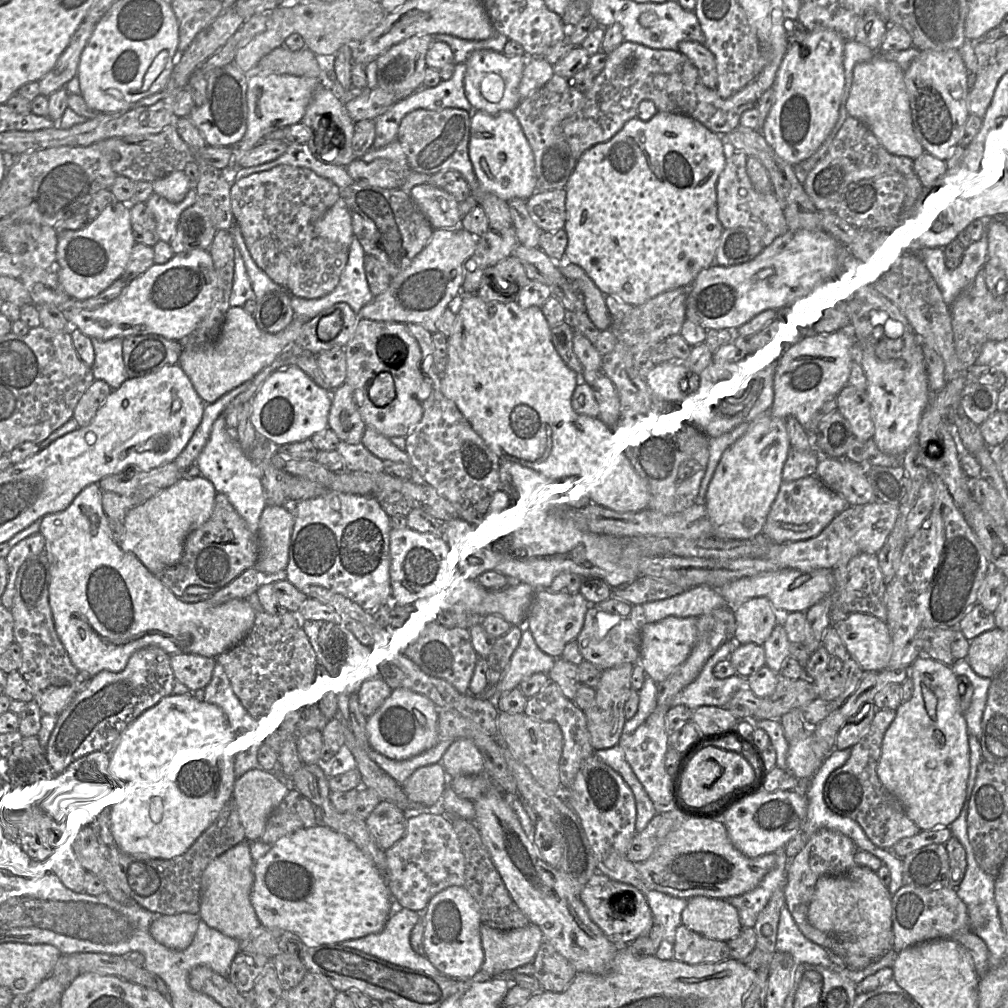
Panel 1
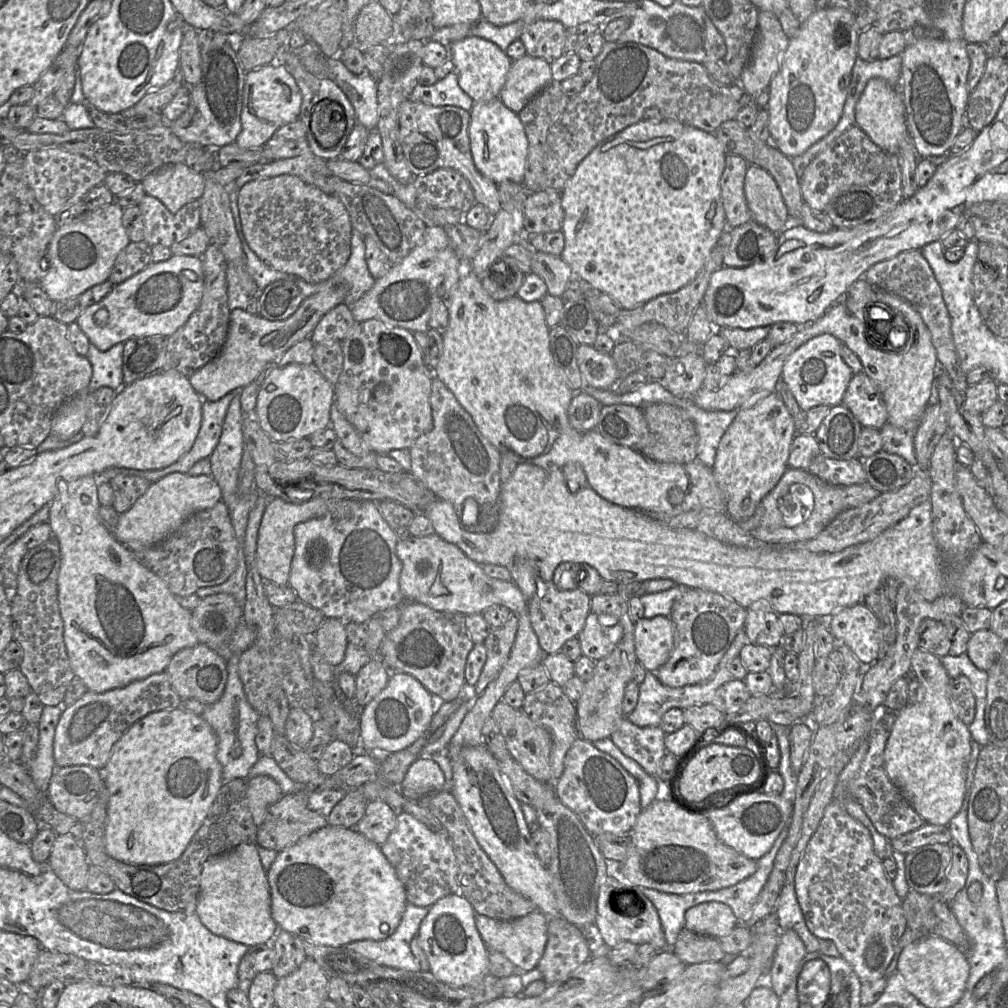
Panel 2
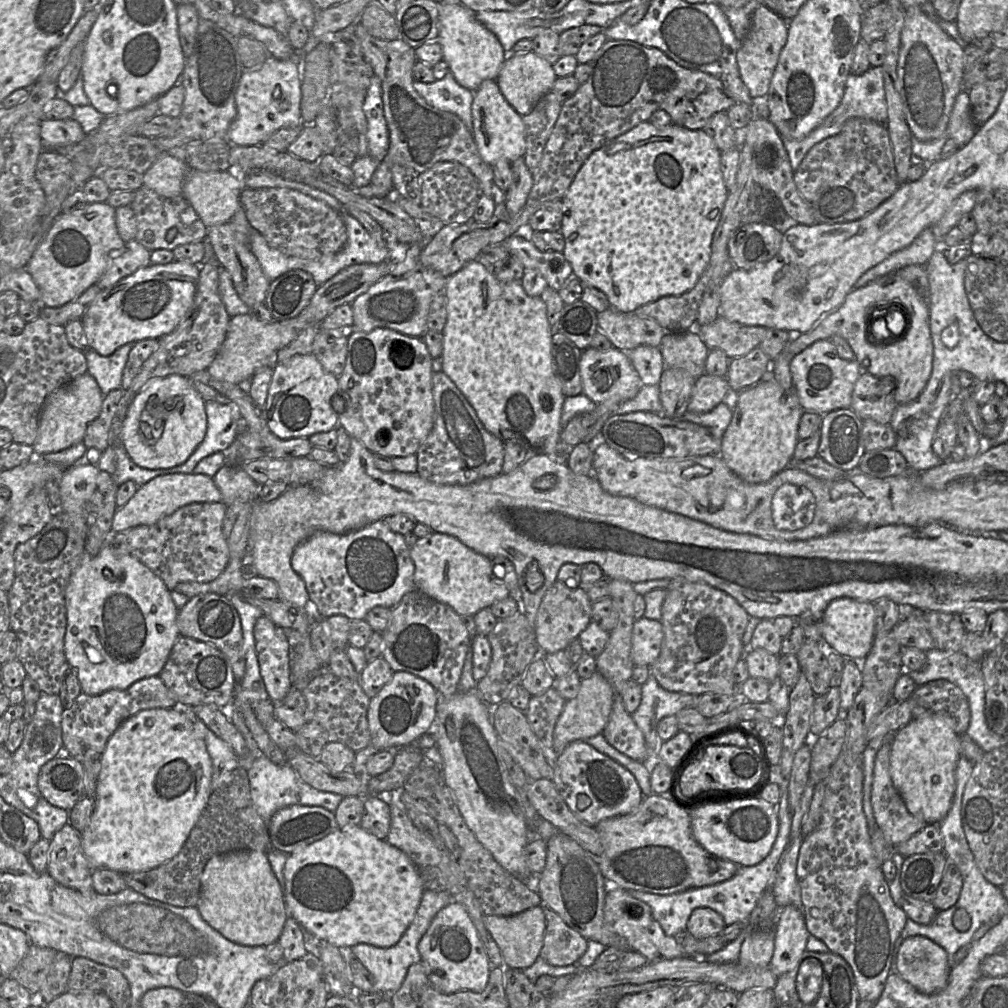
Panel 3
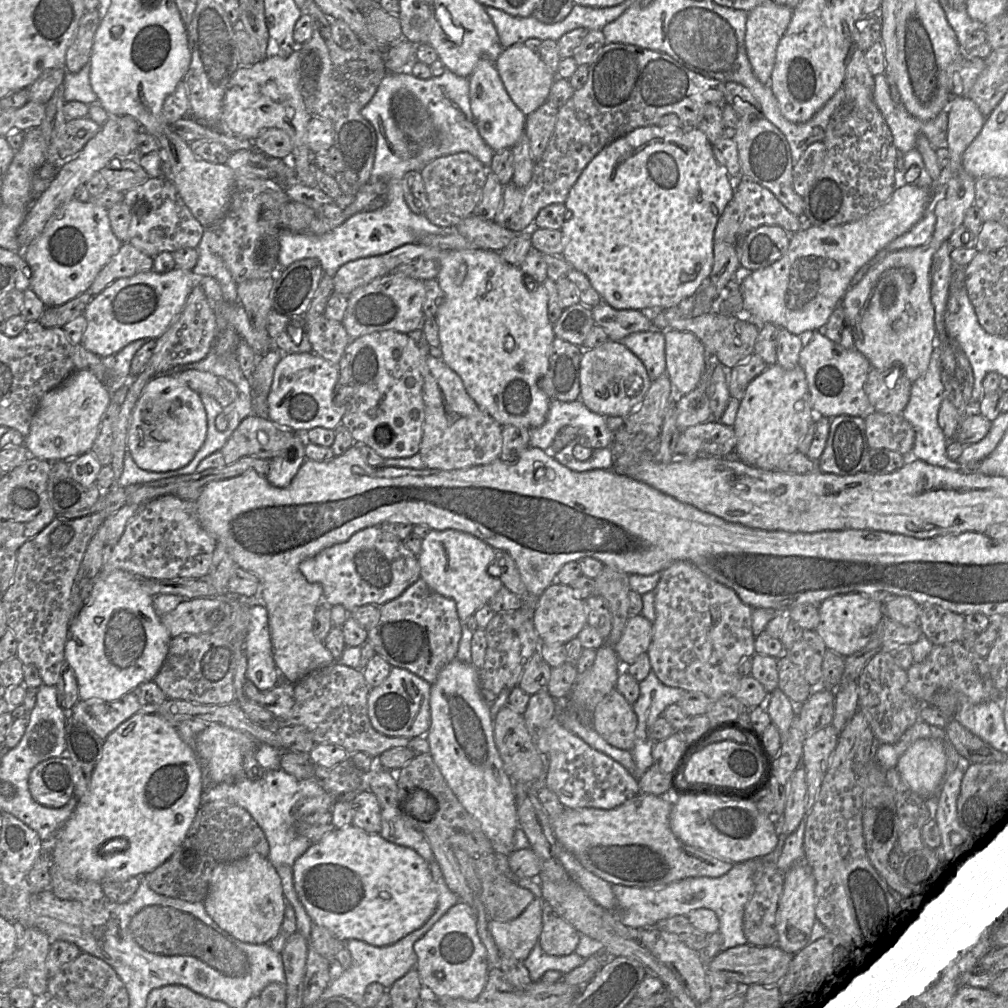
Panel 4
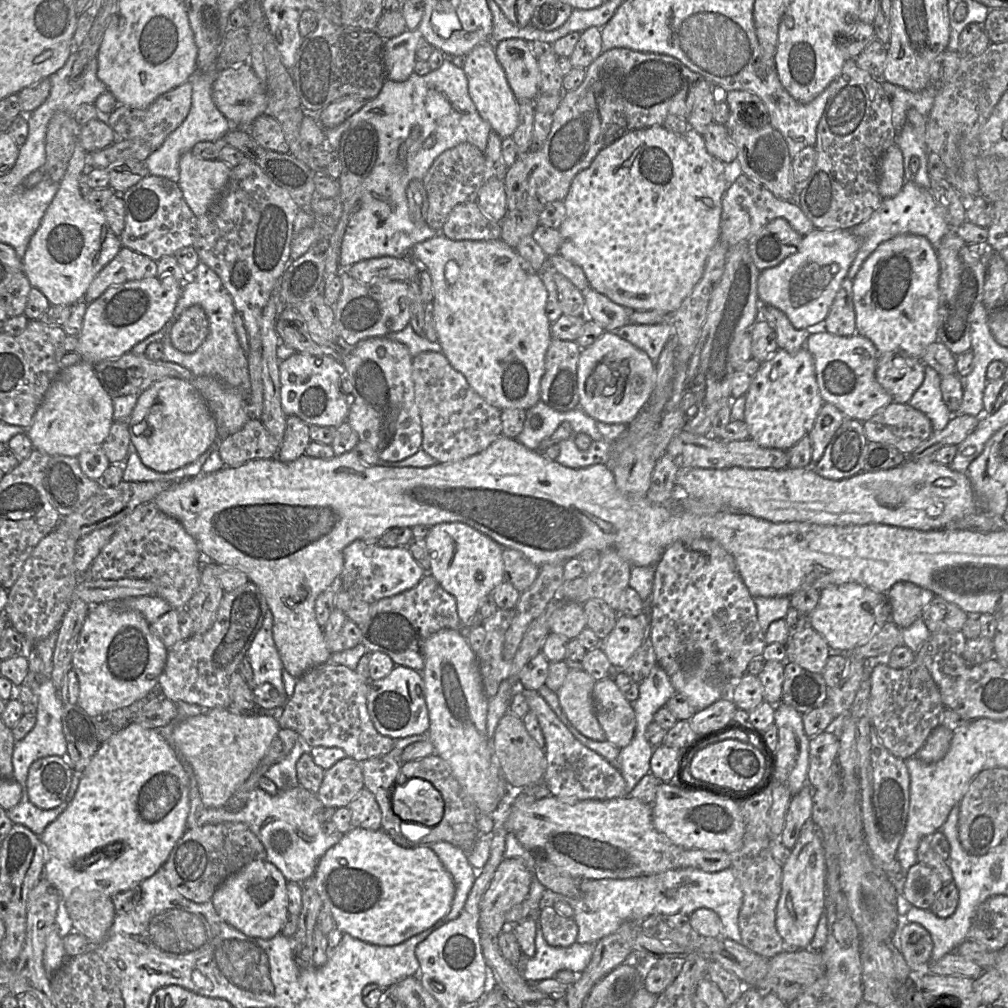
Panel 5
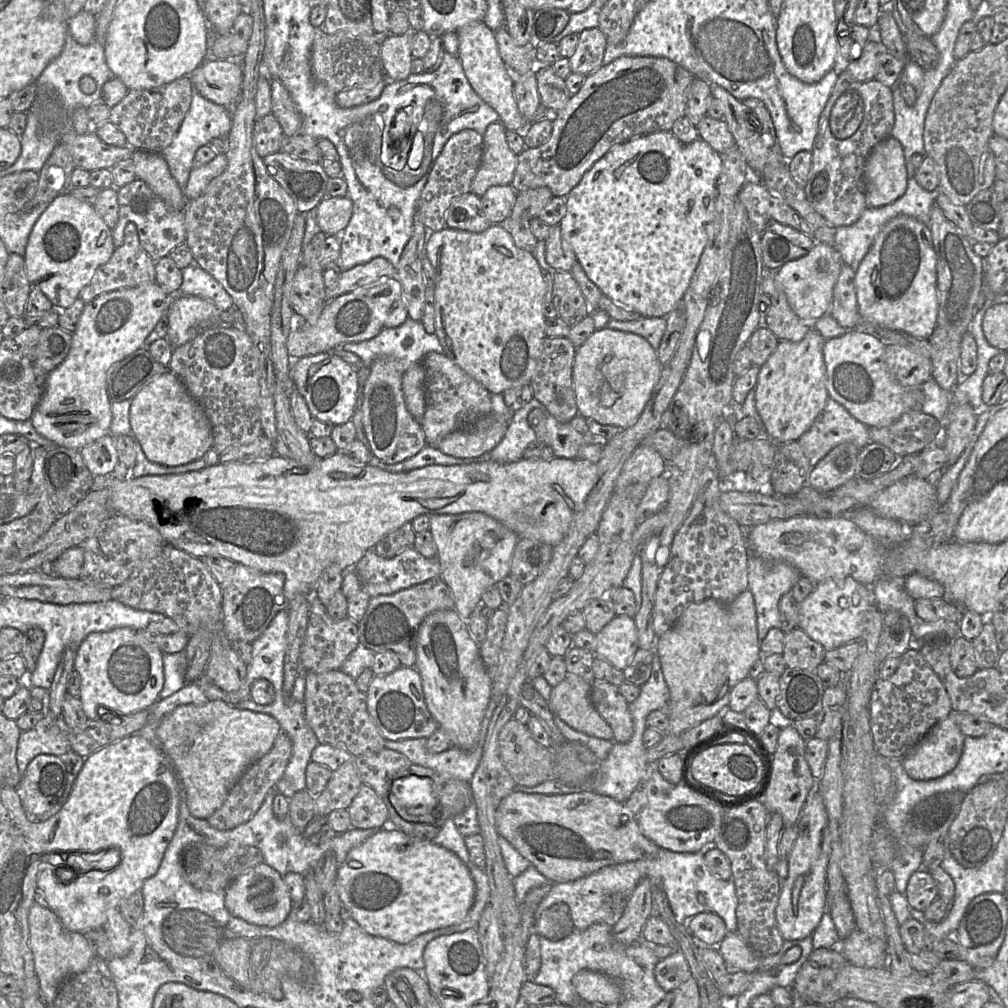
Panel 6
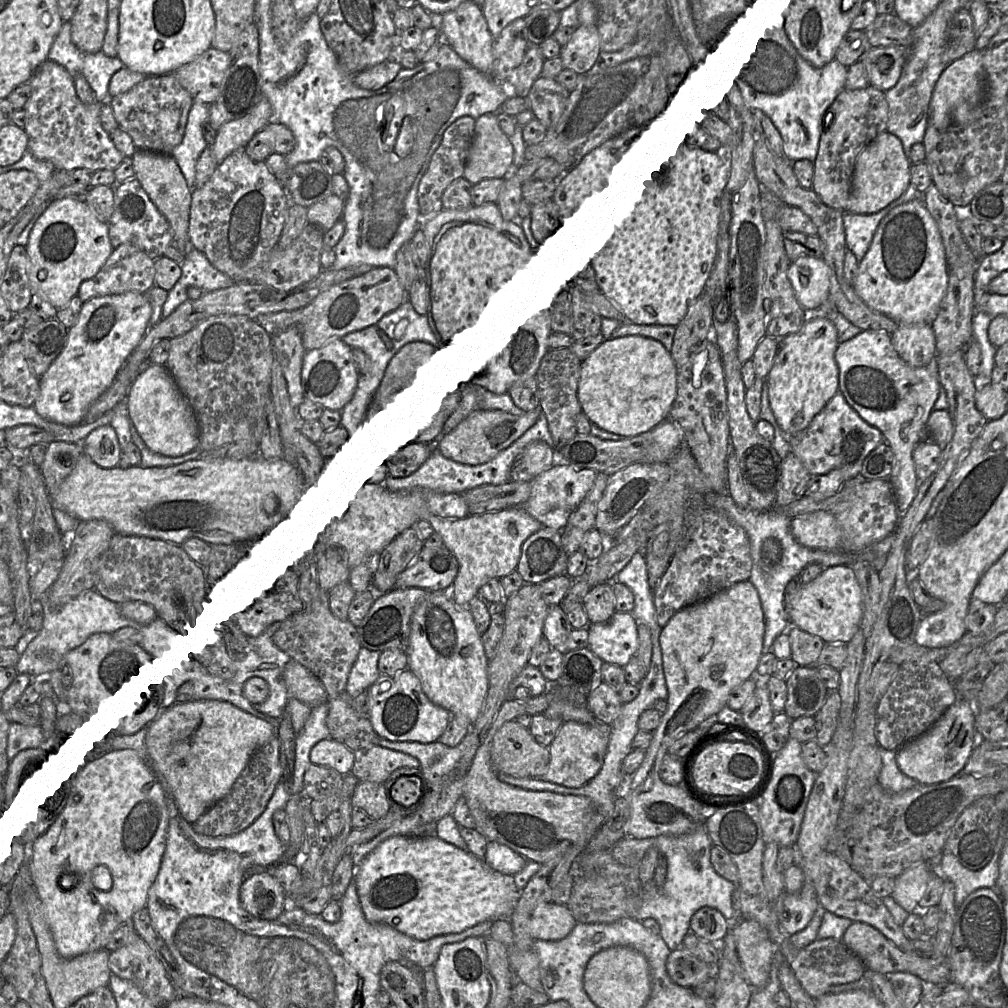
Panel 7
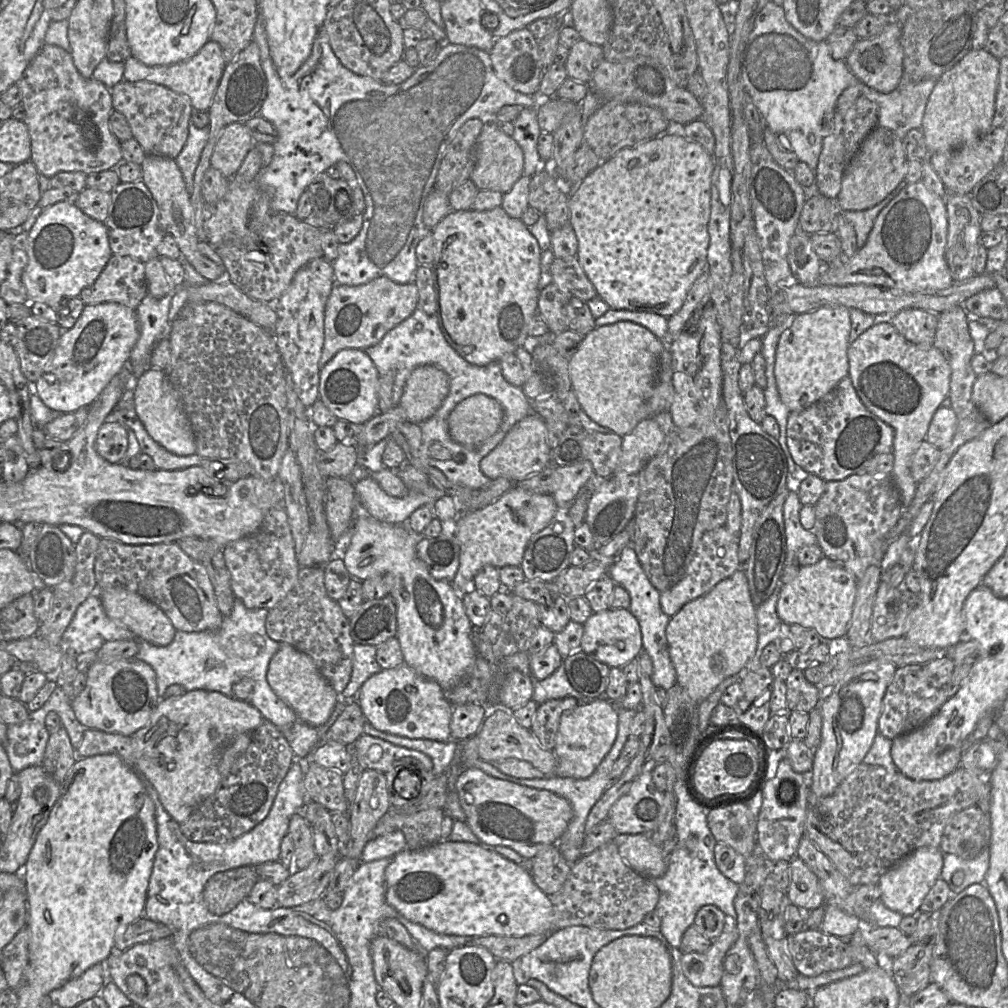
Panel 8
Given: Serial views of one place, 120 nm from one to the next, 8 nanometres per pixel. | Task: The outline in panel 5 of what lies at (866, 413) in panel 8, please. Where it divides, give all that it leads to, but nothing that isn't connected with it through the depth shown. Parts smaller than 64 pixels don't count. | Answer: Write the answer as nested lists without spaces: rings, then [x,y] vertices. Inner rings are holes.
[[[824,403],[808,434],[811,440],[813,464],[822,458],[827,445],[846,418],[836,406]]]

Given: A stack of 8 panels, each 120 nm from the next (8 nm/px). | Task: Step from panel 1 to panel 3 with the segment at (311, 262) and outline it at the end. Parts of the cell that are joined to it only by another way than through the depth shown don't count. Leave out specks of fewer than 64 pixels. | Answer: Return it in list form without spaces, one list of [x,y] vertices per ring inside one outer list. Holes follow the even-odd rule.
[[[244,188],[239,200],[250,226],[264,237],[271,248],[287,256],[319,260],[337,253],[347,240],[341,212],[298,190]]]

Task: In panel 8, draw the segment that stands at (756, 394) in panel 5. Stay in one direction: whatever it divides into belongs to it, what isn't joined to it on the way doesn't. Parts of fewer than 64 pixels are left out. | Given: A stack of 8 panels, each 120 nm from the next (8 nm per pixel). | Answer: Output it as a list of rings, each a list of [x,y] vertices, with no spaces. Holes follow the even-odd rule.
[[[843,305],[825,306],[792,317],[789,326],[779,337],[774,366],[780,399],[790,412],[802,411],[848,376],[850,331],[850,311]]]

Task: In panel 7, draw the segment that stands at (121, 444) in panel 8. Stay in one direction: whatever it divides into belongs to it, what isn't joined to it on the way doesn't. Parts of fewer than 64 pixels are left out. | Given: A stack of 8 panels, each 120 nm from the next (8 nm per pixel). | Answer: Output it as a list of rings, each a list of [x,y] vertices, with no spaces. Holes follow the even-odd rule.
[[[110,425],[95,428],[83,441],[83,451],[104,469],[118,466],[122,449],[115,429]]]

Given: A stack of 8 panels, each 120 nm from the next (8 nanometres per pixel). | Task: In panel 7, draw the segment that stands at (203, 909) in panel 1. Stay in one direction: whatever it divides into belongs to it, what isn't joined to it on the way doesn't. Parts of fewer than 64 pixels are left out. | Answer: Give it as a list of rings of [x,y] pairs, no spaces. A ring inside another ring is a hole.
[[[262,872],[246,877],[239,890],[240,903],[252,916],[273,920],[287,909],[287,894],[271,874]]]

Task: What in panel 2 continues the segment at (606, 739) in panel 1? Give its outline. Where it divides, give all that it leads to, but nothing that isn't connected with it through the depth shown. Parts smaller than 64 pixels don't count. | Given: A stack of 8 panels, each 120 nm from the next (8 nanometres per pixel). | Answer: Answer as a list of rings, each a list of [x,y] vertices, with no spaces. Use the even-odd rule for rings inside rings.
[[[623,598],[620,624],[623,629],[622,639],[616,648],[606,657],[596,661],[592,677],[584,685],[580,699],[575,703],[577,729],[581,738],[591,743],[610,738],[626,717],[623,713],[623,699],[626,685],[632,680],[637,663],[635,653],[635,623],[629,612],[629,598]]]

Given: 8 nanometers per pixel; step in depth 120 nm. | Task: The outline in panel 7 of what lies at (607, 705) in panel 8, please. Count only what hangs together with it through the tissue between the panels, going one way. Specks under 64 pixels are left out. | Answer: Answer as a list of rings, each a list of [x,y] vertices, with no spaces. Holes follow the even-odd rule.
[[[566,721],[549,746],[550,763],[547,772],[534,779],[545,780],[569,788],[579,788],[600,771],[608,749],[610,732],[575,721]]]

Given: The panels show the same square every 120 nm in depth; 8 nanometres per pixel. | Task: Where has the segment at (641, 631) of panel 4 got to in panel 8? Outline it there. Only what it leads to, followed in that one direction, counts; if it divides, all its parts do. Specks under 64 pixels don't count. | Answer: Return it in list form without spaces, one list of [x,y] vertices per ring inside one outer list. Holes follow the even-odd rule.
[[[608,608],[600,612],[592,612],[582,625],[580,650],[610,668],[621,669],[625,664],[636,659],[643,649],[639,623],[628,609]]]

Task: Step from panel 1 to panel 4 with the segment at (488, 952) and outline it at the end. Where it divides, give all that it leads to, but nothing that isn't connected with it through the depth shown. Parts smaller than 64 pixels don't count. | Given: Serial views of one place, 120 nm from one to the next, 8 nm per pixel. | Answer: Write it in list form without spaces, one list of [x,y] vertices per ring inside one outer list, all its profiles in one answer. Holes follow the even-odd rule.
[[[535,898],[514,920],[507,922],[490,920],[489,922],[489,930],[500,955],[511,955],[523,962],[539,942],[542,928],[541,898]]]

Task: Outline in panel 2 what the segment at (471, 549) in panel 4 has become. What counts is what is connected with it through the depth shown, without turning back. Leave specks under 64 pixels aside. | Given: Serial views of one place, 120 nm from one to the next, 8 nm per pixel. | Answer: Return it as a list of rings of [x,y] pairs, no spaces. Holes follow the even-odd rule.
[[[437,534],[425,537],[411,535],[408,539],[398,540],[396,554],[402,563],[399,586],[405,601],[463,615],[481,614],[491,606],[504,606],[516,616],[527,610],[528,601],[512,580],[502,581],[487,576],[480,564]]]

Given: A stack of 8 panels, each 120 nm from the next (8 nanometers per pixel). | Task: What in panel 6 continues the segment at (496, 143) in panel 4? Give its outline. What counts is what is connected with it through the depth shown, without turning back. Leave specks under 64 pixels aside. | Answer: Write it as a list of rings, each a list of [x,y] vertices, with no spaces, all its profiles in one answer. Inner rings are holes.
[[[476,21],[460,28],[456,34],[459,44],[458,58],[471,87],[498,113],[506,130],[524,133],[530,123],[518,110],[513,90],[515,76],[500,57],[495,32],[484,21]]]

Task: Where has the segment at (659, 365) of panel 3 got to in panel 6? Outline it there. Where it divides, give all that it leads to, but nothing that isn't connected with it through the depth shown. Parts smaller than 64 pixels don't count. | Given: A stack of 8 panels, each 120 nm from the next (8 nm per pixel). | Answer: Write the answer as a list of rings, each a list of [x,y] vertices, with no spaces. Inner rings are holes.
[[[642,317],[631,321],[610,318],[607,327],[640,335],[657,351],[665,332],[666,324],[667,320],[665,317]]]

